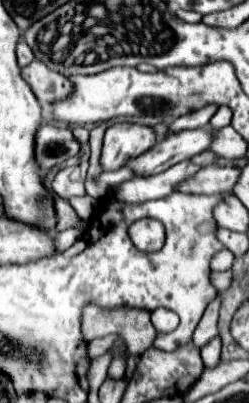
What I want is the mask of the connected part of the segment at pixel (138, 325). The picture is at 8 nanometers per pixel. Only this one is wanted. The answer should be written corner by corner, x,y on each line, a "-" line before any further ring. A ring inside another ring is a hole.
91,306
85,312
85,338
101,338
117,334
127,342
130,355
139,357
155,336
155,328
149,320
149,312
143,310
97,310

